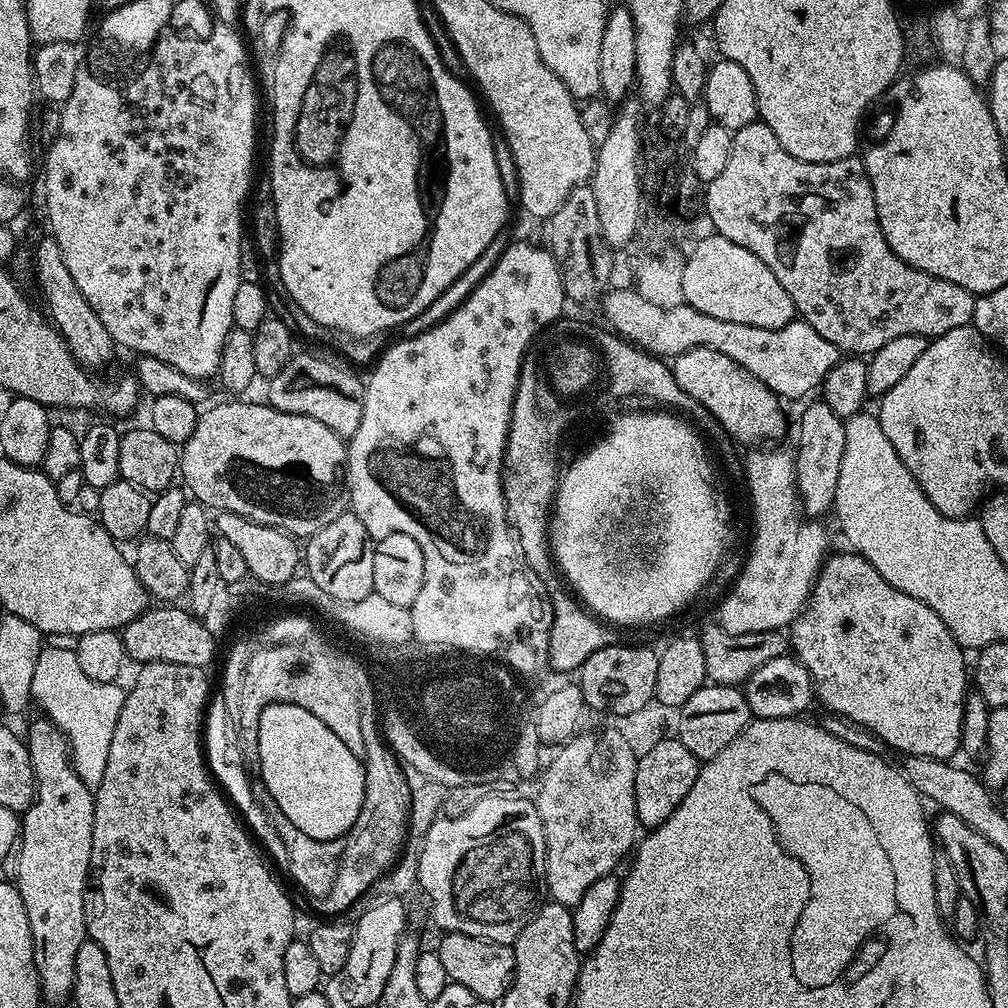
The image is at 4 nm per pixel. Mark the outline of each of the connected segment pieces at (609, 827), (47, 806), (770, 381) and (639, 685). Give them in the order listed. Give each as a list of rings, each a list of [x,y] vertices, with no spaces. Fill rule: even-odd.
[[[612,726],[605,732],[581,731],[567,744],[559,745],[555,752],[556,757],[549,764],[547,761],[539,777],[540,793],[536,796],[536,804],[534,800],[534,812],[540,815],[538,824],[546,842],[547,895],[555,903],[573,909],[578,906],[578,902],[582,902],[582,896],[594,882],[598,882],[598,878],[613,875],[617,871],[620,859],[624,855],[627,857],[637,843],[634,774],[638,757],[626,738]]]
[[[39,718],[28,728],[26,743],[32,759],[36,779],[36,797],[22,816],[20,842],[16,860],[14,883],[22,894],[22,906],[26,906],[26,918],[30,918],[30,934],[34,946],[34,966],[40,979],[40,994],[45,1001],[60,1004],[71,997],[74,986],[74,961],[78,958],[78,946],[87,937],[84,921],[84,892],[88,889],[88,877],[92,866],[92,839],[94,838],[93,789],[83,784],[72,764],[68,739],[58,726],[47,718]]]
[[[632,288],[616,290],[609,289],[608,292],[606,292],[602,298],[600,307],[601,306],[604,310],[604,314],[607,320],[611,324],[609,324],[609,327],[616,334],[624,337],[626,340],[634,343],[635,345],[638,345],[640,348],[661,358],[675,358],[680,356],[686,350],[700,347],[708,347],[710,349],[718,350],[719,353],[726,354],[728,358],[733,358],[734,362],[738,362],[738,364],[742,366],[743,369],[749,370],[750,374],[754,374],[754,376],[758,378],[759,381],[762,381],[767,388],[771,389],[773,393],[775,393],[777,396],[784,400],[787,400],[787,398],[790,400],[798,400],[808,395],[815,387],[817,389],[823,383],[823,380],[826,374],[830,371],[830,369],[832,369],[833,366],[835,366],[837,362],[842,358],[840,348],[834,346],[832,342],[827,341],[826,338],[823,338],[822,334],[818,334],[818,332],[814,330],[812,326],[801,320],[792,321],[786,326],[780,328],[749,326],[743,325],[740,322],[725,322],[720,318],[713,318],[708,314],[702,314],[701,311],[694,310],[693,307],[690,307],[685,304],[672,309],[663,309],[662,307],[656,306],[656,304],[652,304],[652,302],[646,300],[646,298],[640,296],[640,294],[638,294],[638,292],[636,292]]]
[[[623,642],[608,644],[602,650],[590,654],[590,658],[586,658],[586,662],[578,670],[578,683],[585,705],[591,711],[593,708],[596,712],[609,712],[614,718],[641,709],[654,700],[658,662],[656,648],[635,648],[634,645]]]

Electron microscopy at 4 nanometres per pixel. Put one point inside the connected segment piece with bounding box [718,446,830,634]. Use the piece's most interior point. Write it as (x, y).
(790, 549)

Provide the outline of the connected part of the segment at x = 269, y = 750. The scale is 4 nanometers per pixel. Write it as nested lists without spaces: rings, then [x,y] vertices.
[[[267,704],[261,709],[260,720],[254,727],[258,734],[258,753],[261,758],[258,780],[264,783],[263,791],[278,802],[279,809],[302,830],[302,834],[310,834],[310,838],[319,840],[347,837],[364,801],[364,765],[361,757],[354,755],[350,746],[346,746],[346,742],[342,742],[342,738],[338,738],[338,734],[334,734],[326,722],[314,718],[310,710],[302,710],[302,706]]]

